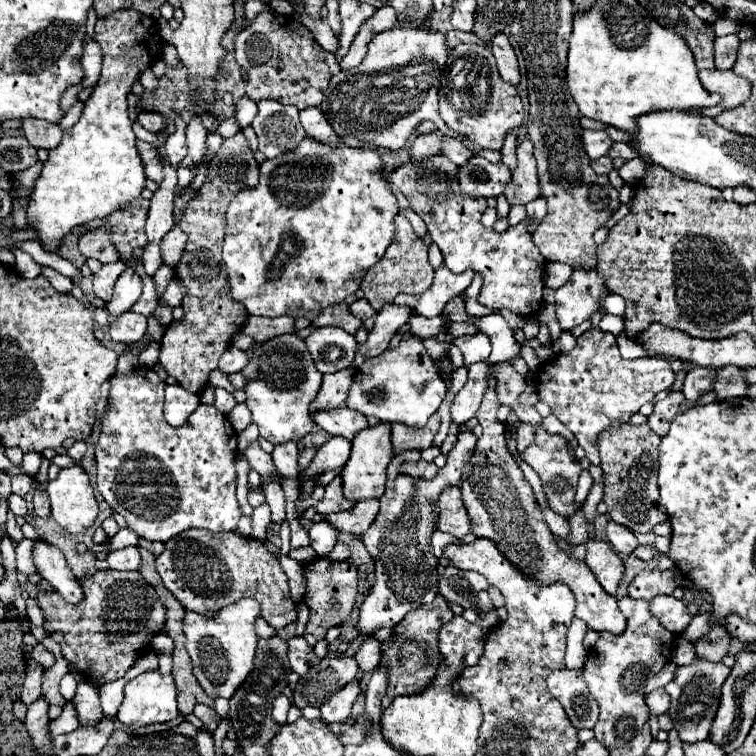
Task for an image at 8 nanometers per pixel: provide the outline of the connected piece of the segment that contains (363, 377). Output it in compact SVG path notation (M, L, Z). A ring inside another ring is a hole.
M410 335L398 347L382 351L378 357L366 359L354 373L354 383L348 389L346 405L364 415L374 415L380 421L400 421L404 425L426 425L432 413L444 401L446 385L438 375L430 355L426 353L420 337Z

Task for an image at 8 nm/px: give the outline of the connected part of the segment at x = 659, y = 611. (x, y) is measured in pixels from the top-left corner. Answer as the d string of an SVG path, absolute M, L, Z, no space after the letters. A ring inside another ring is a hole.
M660 595L650 601L652 613L658 617L658 621L674 635L680 635L686 631L686 627L692 621L690 611L682 601L678 601L672 595Z

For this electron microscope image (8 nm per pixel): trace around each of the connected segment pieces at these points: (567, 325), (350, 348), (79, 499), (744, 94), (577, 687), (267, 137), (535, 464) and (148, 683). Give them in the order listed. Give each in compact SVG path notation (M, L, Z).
M574 269L570 281L564 287L556 289L556 317L558 317L562 331L574 329L576 325L590 319L594 311L600 311L598 303L604 301L606 295L608 295L608 289L604 289L604 281L598 275L598 271L584 271L584 269L578 271L578 269Z
M318 327L304 339L320 373L336 373L354 361L356 339L340 327Z
M82 465L60 469L56 481L48 483L52 517L68 533L82 533L98 517L98 499Z
M720 69L700 71L700 81L710 93L718 93L724 97L724 103L712 109L700 109L700 115L708 115L708 117L716 117L718 113L726 109L734 109L742 105L752 93L750 81L744 77L738 77L732 69L730 71L720 71Z
M560 669L548 675L550 693L562 703L576 729L594 729L598 721L598 703L590 695L582 669Z
M260 101L258 115L252 121L252 129L258 137L258 149L268 157L296 149L306 137L298 119L298 109L280 105L278 101Z
M542 425L536 427L536 437L532 441L532 445L522 453L522 459L538 473L538 477L542 479L542 487L546 493L546 501L548 507L562 515L562 517L570 517L578 511L578 505L574 503L574 495L576 495L576 483L578 477L582 473L580 463L568 453L568 445L566 439L562 435L550 435Z
M158 669L146 671L142 675L138 675L132 683L128 683L124 693L126 693L126 697L124 697L124 703L120 705L116 719L130 729L146 727L146 725L152 725L152 723L166 723L166 721L172 721L172 719L178 717L176 685L174 685L172 675L162 675Z

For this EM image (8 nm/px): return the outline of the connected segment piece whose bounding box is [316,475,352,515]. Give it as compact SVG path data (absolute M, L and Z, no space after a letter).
M338 475L332 483L326 485L324 501L320 501L320 505L316 505L316 509L318 509L320 515L328 515L328 513L350 509L350 507L352 507L352 503L344 497L344 493L342 493L342 477Z

